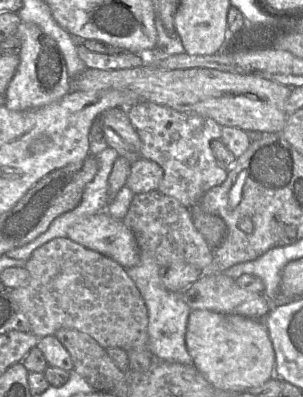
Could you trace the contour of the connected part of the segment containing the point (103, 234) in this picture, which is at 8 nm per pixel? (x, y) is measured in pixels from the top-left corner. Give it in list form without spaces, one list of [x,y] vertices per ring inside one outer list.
[[[106,211],[71,226],[67,238],[113,259],[124,268],[133,267],[140,260],[133,232],[122,220],[112,218]]]

